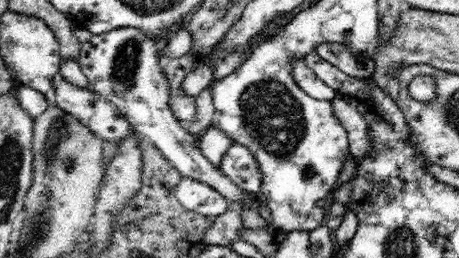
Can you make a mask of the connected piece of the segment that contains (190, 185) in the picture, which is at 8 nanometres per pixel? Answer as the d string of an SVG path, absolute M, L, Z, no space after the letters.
M184 176L177 184L176 196L185 209L209 218L223 215L229 207L228 199L225 199L218 191Z

